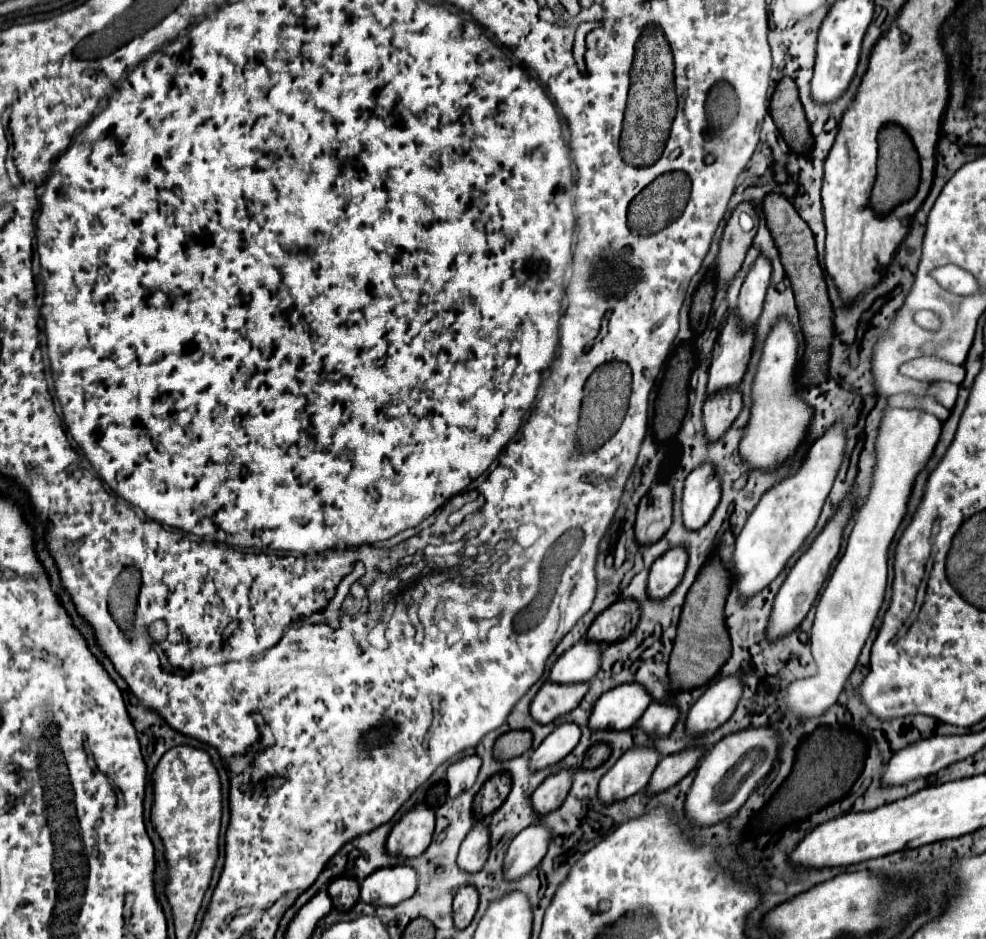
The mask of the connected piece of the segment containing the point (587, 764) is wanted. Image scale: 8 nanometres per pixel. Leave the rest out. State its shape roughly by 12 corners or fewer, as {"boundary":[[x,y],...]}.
{"boundary":[[590,746],[582,768],[596,768],[608,758],[610,746]]}

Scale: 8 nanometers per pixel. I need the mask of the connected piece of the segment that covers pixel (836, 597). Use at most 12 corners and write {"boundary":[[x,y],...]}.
{"boundary":[[886,410],[876,498],[816,606],[818,674],[786,708],[836,704],[886,590],[888,546],[942,422]]}

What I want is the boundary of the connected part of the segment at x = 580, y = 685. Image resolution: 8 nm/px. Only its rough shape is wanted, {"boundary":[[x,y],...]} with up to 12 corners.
{"boundary":[[546,682],[532,716],[554,722],[574,710],[590,682]]}

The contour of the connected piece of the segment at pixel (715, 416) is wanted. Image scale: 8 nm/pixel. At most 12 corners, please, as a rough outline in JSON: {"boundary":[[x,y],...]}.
{"boundary":[[738,388],[704,402],[708,440],[718,440],[742,410]]}

